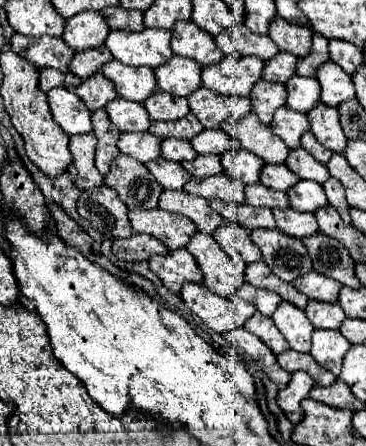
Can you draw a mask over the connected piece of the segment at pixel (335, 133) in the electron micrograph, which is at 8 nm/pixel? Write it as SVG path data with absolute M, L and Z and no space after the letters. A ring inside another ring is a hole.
M319 102L317 108L313 108L307 114L307 118L311 124L311 132L315 134L315 138L321 146L325 146L327 150L337 152L337 154L345 152L347 138L343 134L341 122L339 122L337 108L329 108L323 102Z

